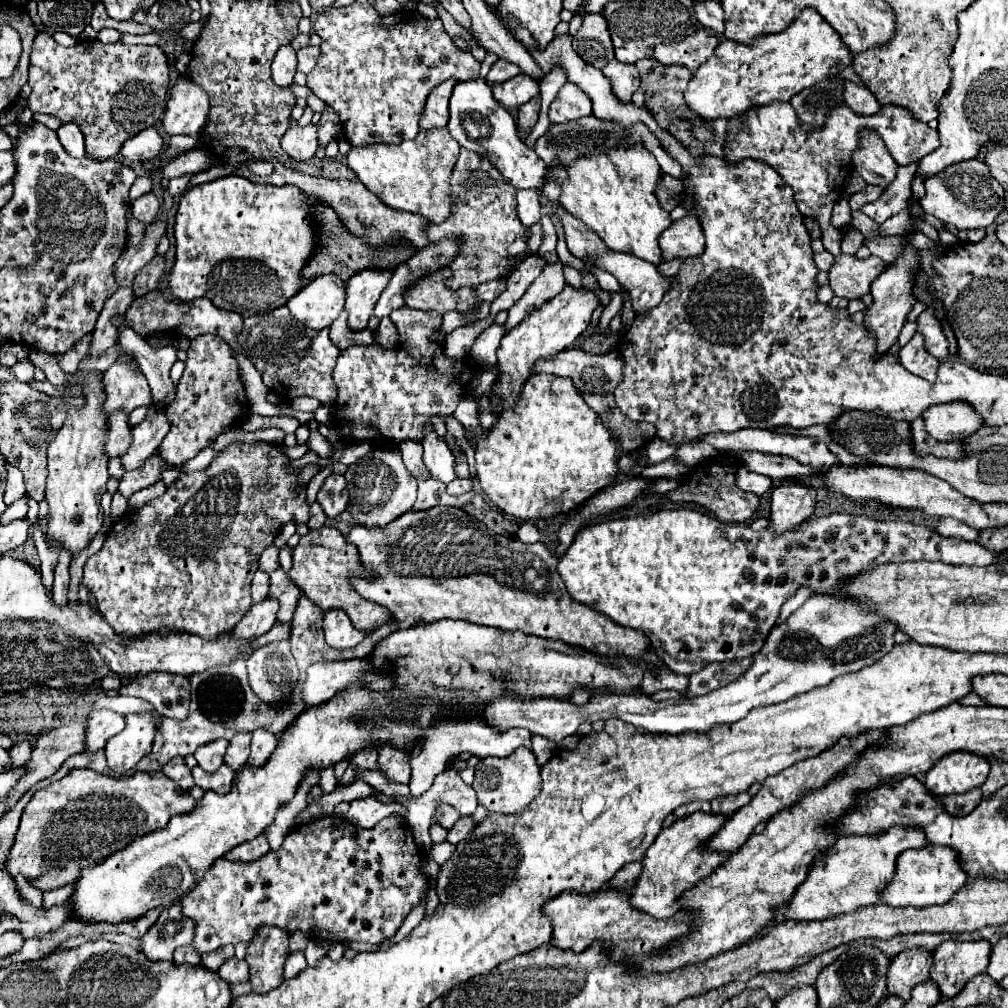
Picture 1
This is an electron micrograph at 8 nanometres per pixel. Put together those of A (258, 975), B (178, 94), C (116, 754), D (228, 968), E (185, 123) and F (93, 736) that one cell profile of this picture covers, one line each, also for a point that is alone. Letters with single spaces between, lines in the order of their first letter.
A
B E
C
D
F

